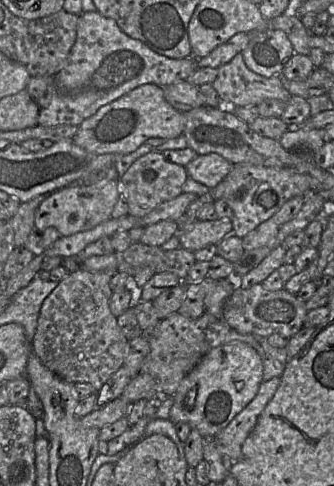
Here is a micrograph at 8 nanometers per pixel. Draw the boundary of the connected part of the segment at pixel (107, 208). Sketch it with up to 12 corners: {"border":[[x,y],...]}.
{"border":[[119,181],[72,184],[52,192],[34,228],[62,237],[111,218]]}

